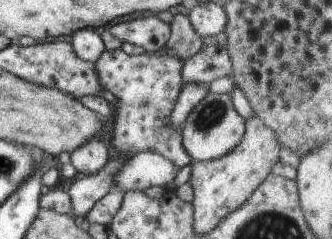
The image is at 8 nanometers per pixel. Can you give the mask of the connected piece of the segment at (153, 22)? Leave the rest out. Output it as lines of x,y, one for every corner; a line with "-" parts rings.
143,16
143,18
119,22
109,30
121,42
139,46
146,53
161,50
171,36
170,24
157,16

